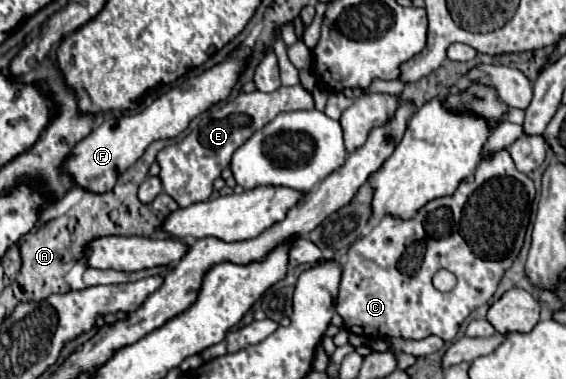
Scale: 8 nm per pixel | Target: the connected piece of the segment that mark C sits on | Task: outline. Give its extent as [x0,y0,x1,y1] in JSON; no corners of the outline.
[337,134,543,342]

